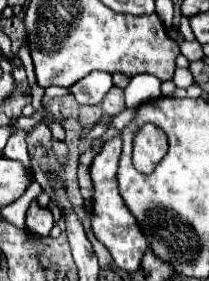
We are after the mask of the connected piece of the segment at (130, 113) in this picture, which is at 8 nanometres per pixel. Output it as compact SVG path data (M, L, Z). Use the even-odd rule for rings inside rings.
M127 108L127 110L123 110L121 114L113 116L111 122L109 122L109 126L115 128L115 130L123 130L123 128L129 124L129 120L131 120L133 116L135 116L135 110L133 110L133 108Z

